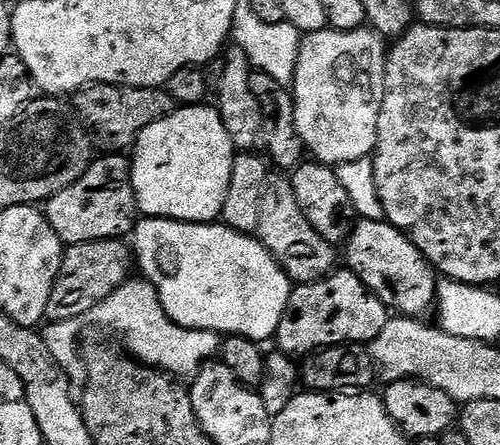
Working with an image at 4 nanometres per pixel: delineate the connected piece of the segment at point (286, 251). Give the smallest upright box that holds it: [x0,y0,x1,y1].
[256,172,339,284]

